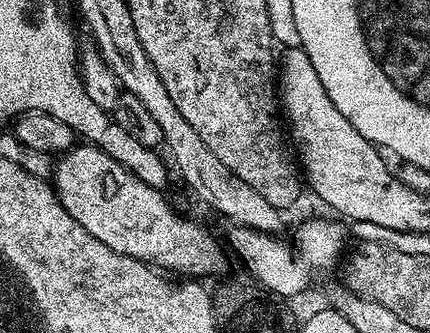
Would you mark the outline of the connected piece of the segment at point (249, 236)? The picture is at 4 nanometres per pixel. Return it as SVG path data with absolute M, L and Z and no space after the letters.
M332 218L332 219L308 219L308 220L306 220L305 223L302 224L301 227L298 228L297 231L296 231L296 251L295 251L294 248L291 247L290 244L288 244L288 243L283 243L282 240L276 239L276 238L280 238L280 237L277 237L275 234L269 233L269 232L267 232L267 231L255 231L254 229L250 229L249 227L238 227L238 226L235 226L235 225L229 226L229 227L227 228L227 229L229 230L229 231L228 231L228 243L229 243L229 244L227 243L227 246L230 248L230 251L231 251L231 247L230 247L230 246L232 246L232 251L233 251L233 253L236 254L237 257L240 258L242 262L244 262L244 267L245 267L245 269L248 270L249 273L252 274L253 277L257 279L257 280L256 280L256 279L253 279L253 280L255 280L255 282L256 282L257 284L259 284L259 286L260 286L261 288L263 288L263 290L264 290L265 292L271 293L273 296L276 296L276 297L285 297L284 295L300 295L300 294L303 293L304 290L307 289L308 286L311 285L311 283L312 283L312 278L314 278L315 275L319 273L319 271L328 271L328 270L331 269L332 266L335 265L335 263L336 263L336 258L339 257L339 255L340 255L340 250L342 250L343 247L344 247L344 231L345 231L345 235L346 235L346 227L343 227L343 225L345 226L345 224L344 224L343 222L337 221L335 218Z

